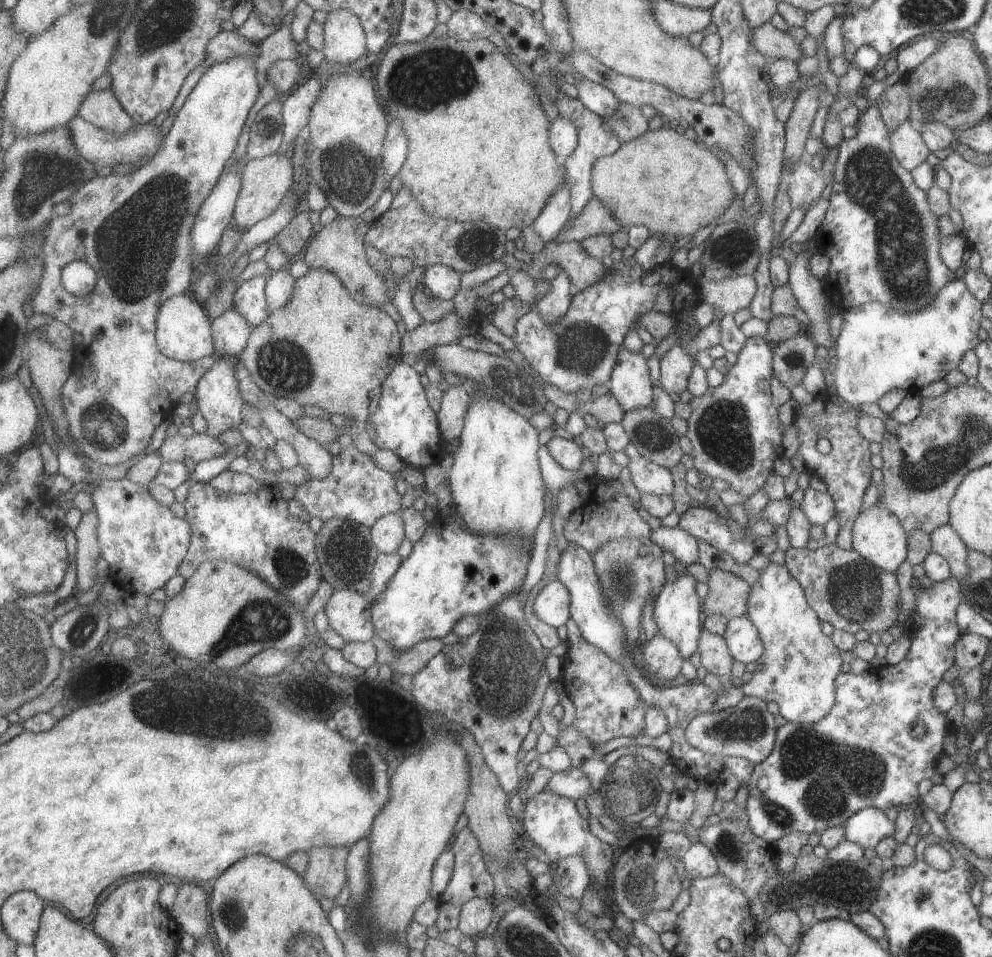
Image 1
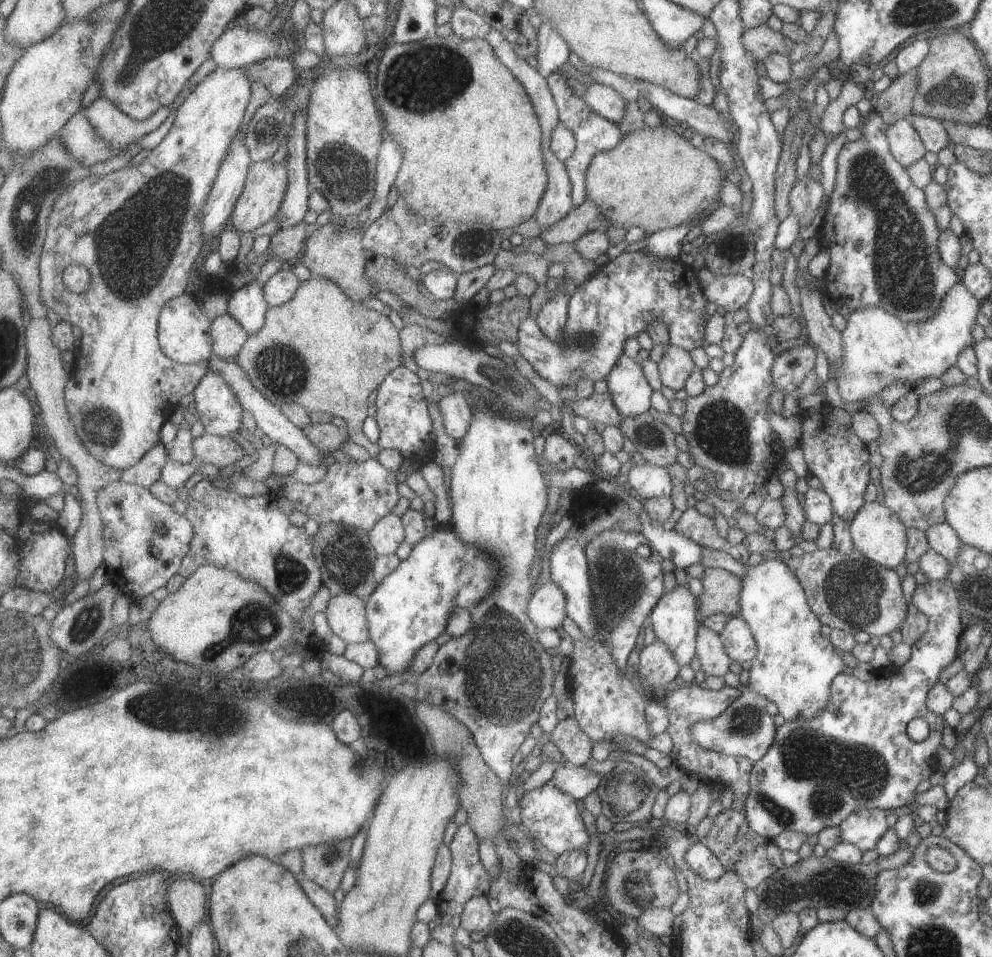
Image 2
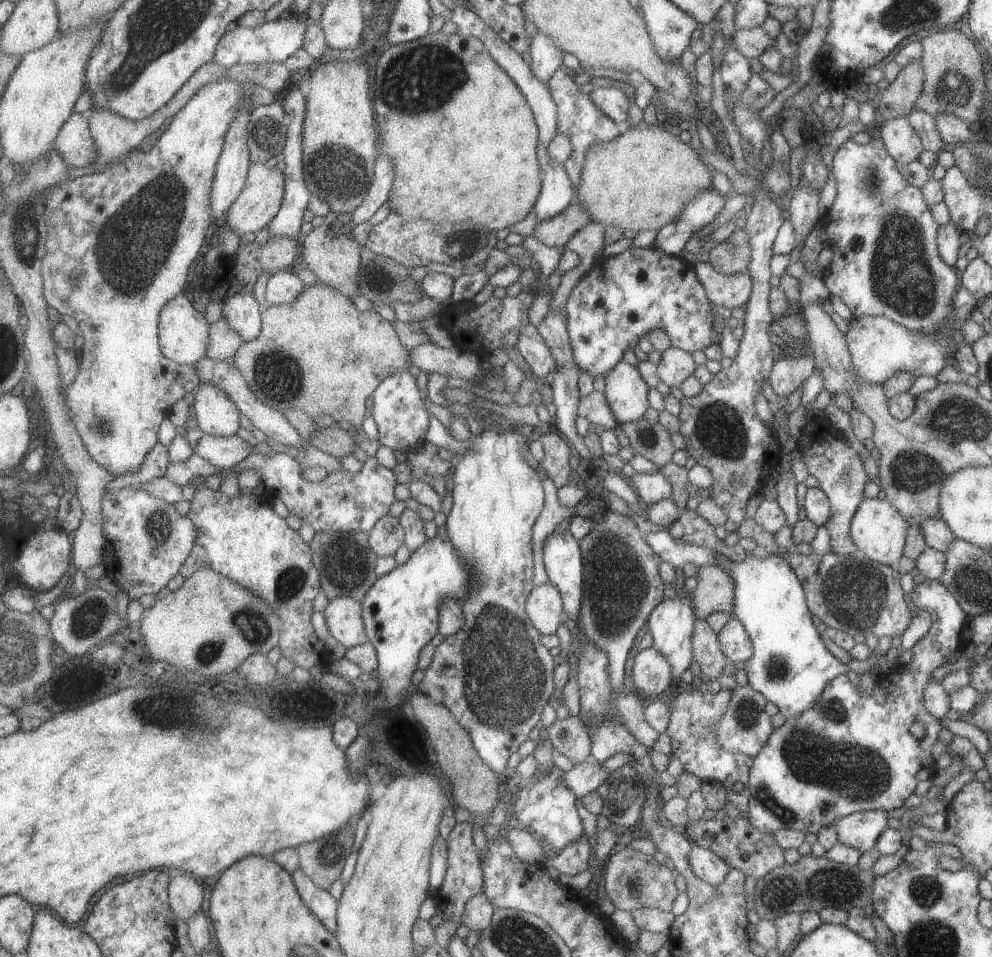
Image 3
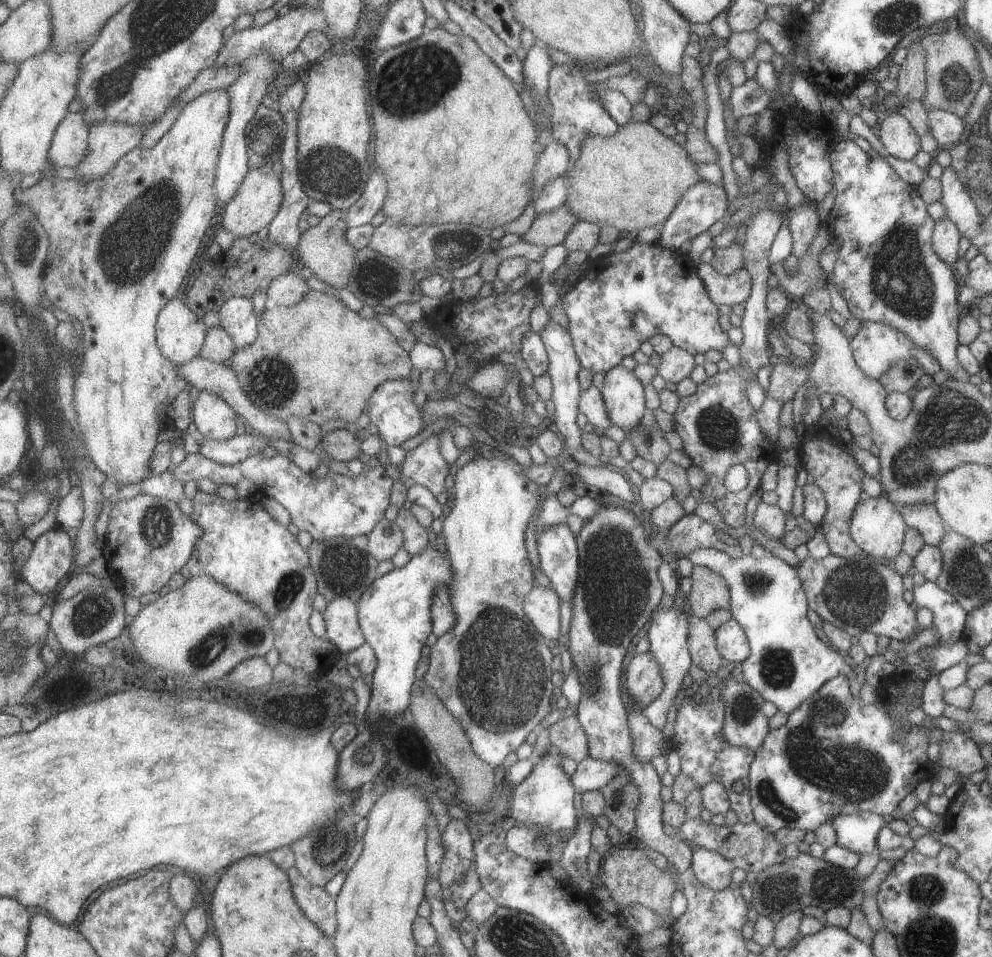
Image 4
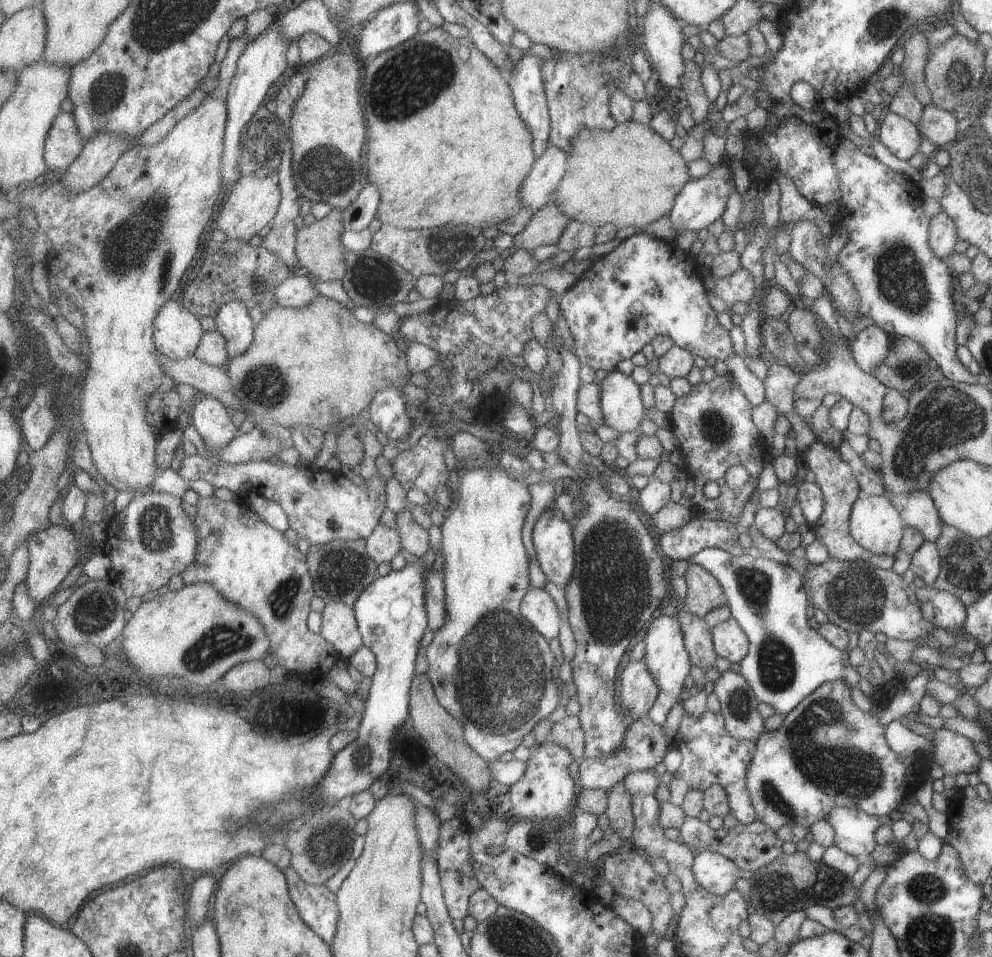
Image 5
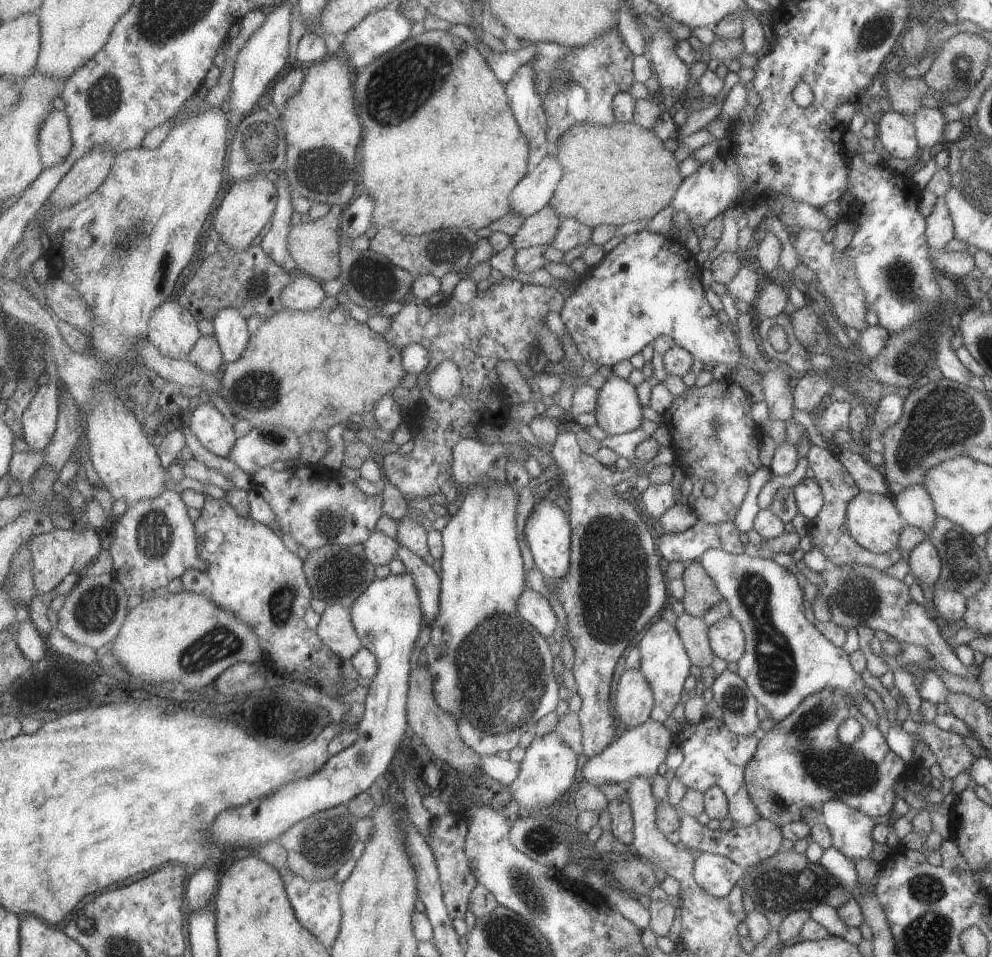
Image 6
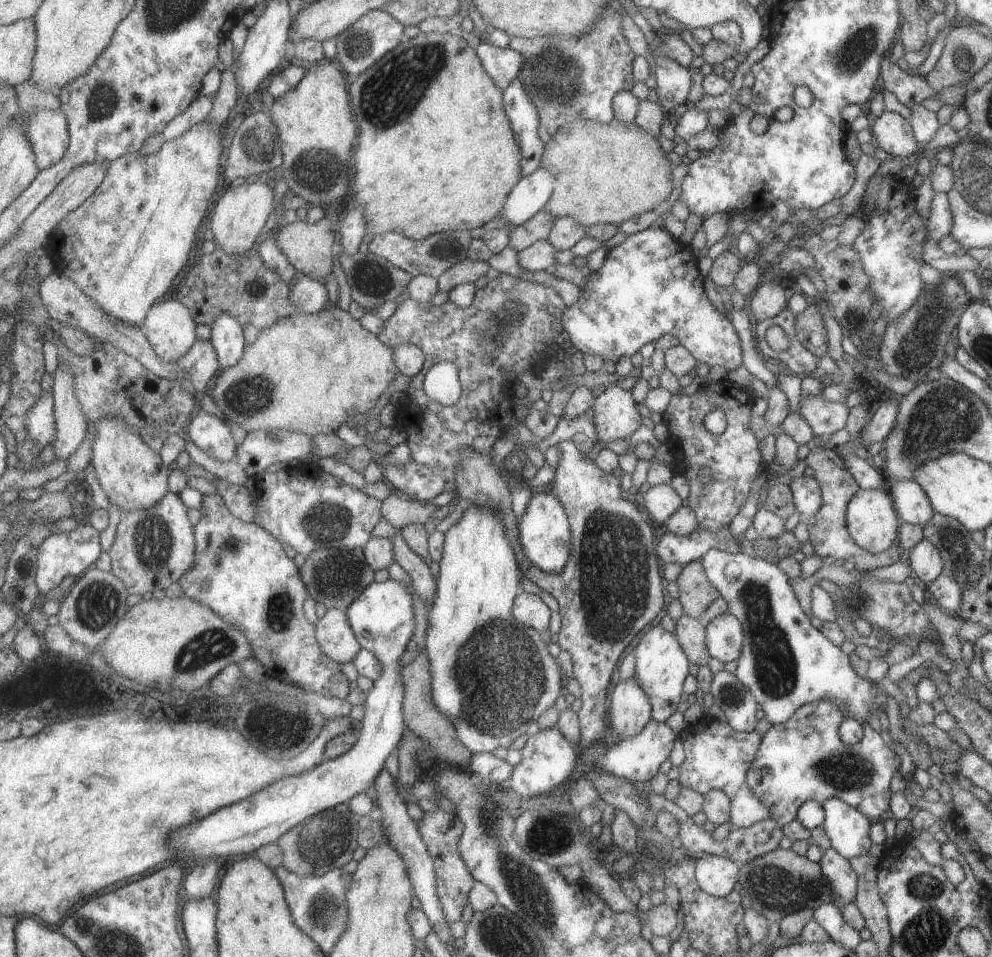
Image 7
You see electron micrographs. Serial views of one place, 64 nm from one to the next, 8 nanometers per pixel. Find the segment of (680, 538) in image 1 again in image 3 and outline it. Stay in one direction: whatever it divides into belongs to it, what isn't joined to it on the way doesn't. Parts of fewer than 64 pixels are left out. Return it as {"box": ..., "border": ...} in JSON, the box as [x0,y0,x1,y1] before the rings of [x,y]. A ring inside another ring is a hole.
{"box":[642,522,849,718],"border":[[[642,522],[645,542],[659,555],[662,561],[674,568],[686,562],[696,567],[717,565],[732,579],[734,586],[732,616],[746,630],[752,644],[752,655],[743,663],[747,684],[767,701],[777,706],[785,718],[800,713],[821,694],[832,678],[845,674],[849,669],[825,648],[817,630],[811,623],[803,587],[789,563],[779,555],[767,555],[760,559],[747,554],[739,562],[727,561],[719,554],[705,547],[678,543],[667,529],[650,527]]]}

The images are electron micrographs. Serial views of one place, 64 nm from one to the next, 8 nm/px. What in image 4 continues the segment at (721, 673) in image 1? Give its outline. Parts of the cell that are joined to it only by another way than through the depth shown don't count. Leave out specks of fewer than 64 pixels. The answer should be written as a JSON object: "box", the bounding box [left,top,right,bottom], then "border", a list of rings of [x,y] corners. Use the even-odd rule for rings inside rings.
{"box":[686,614,725,677],"border":[[[689,614],[686,619],[687,646],[691,662],[711,677],[725,661],[717,652],[714,630],[705,622],[704,618]]]}

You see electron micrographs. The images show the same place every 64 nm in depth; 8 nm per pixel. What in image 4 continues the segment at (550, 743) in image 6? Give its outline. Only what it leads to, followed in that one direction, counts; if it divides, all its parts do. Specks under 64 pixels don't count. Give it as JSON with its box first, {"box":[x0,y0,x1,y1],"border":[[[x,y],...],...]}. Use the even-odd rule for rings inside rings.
{"box":[511,750,579,838],"border":[[[559,750],[545,753],[542,757],[532,756],[534,767],[532,773],[515,785],[511,791],[512,818],[523,825],[535,823],[541,828],[549,829],[551,834],[559,834],[561,837],[571,838],[576,833],[579,824],[579,815],[575,809],[577,789],[571,782],[571,776],[563,770],[564,754]]]}

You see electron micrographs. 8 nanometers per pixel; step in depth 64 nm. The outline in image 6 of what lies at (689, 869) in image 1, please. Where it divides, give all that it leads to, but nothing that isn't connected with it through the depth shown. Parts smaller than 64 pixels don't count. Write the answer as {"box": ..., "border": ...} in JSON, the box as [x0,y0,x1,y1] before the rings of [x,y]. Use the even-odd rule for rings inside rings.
{"box":[692,853,742,897],"border":[[[711,853],[695,854],[692,877],[712,897],[727,896],[742,876],[742,868],[727,857]]]}

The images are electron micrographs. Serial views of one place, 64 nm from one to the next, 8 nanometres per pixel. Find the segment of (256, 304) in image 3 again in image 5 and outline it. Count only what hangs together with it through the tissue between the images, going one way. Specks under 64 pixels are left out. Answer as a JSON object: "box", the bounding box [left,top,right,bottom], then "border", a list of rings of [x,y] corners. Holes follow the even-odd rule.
{"box":[215,301,255,360],"border":[[[243,301],[222,306],[215,318],[215,330],[227,339],[230,360],[245,354],[255,340],[254,318]]]}

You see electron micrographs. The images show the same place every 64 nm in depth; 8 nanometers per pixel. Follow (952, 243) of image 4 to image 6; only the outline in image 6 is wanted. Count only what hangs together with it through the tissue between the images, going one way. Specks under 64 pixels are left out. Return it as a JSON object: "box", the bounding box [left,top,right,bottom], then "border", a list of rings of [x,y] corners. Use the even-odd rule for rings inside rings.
{"box":[925,196,954,249],"border":[[[944,196],[936,197],[935,203],[925,222],[926,241],[932,249],[943,249],[945,244],[954,238],[952,218],[947,210]]]}

